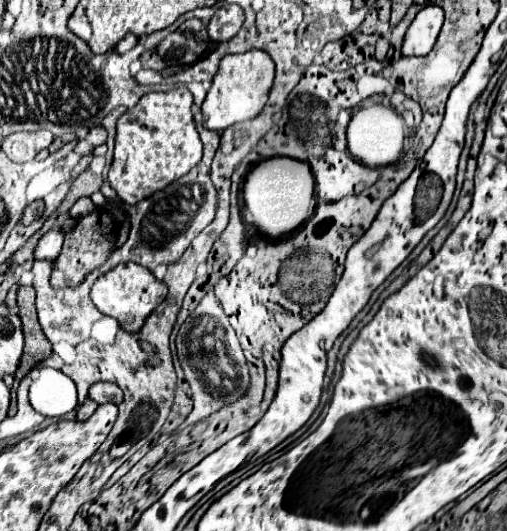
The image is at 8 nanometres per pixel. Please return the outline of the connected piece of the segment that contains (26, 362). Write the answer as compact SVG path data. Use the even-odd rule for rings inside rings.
M20 286L18 288L18 316L22 318L24 324L24 338L26 338L26 346L24 346L24 354L20 358L20 366L16 370L16 382L18 384L36 364L40 364L42 360L46 360L52 354L52 344L48 342L48 338L44 336L38 316L36 316L36 306L34 306L34 288L32 286Z

